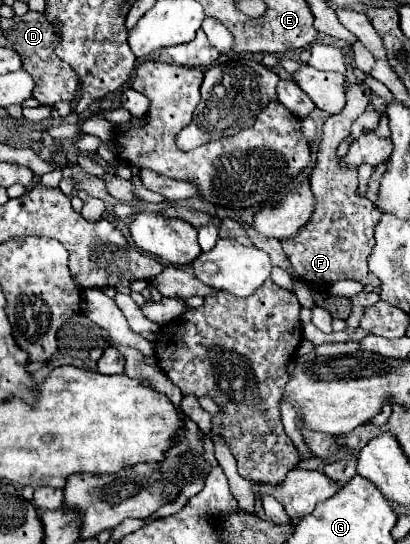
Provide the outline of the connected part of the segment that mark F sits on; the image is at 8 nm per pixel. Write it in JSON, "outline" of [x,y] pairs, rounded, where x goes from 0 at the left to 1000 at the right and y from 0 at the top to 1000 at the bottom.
{"outline":[[[876,154],[851,158],[841,199],[807,213],[788,228],[788,254],[773,283],[773,301],[759,320],[759,349],[778,349],[768,390],[754,408],[710,438],[685,441],[685,452],[715,489],[715,504],[798,529],[817,515],[871,515],[880,522],[924,522],[924,511],[900,496],[895,474],[915,452],[915,415],[929,404],[929,390],[905,368],[871,357],[871,309],[837,305],[822,287],[822,268],[851,246],[856,224],[890,206],[900,191],[900,162]]]}

